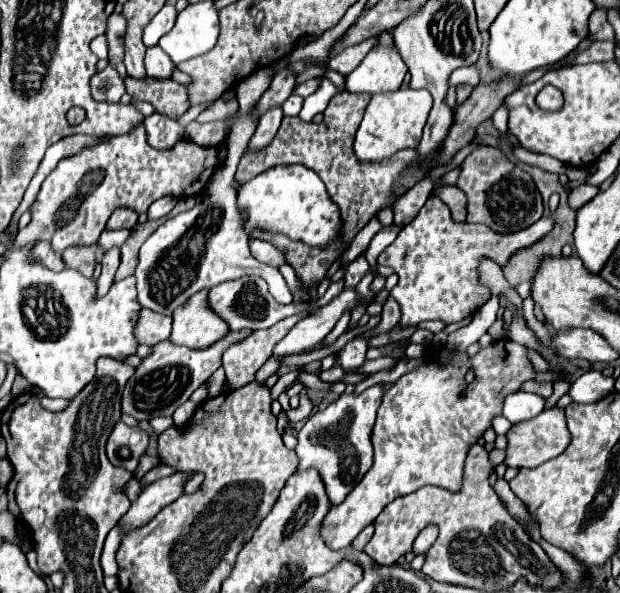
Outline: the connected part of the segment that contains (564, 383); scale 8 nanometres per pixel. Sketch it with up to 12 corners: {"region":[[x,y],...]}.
{"region":[[557,379],[553,394],[547,399],[545,409],[555,407],[557,401],[569,390],[570,382]]}

